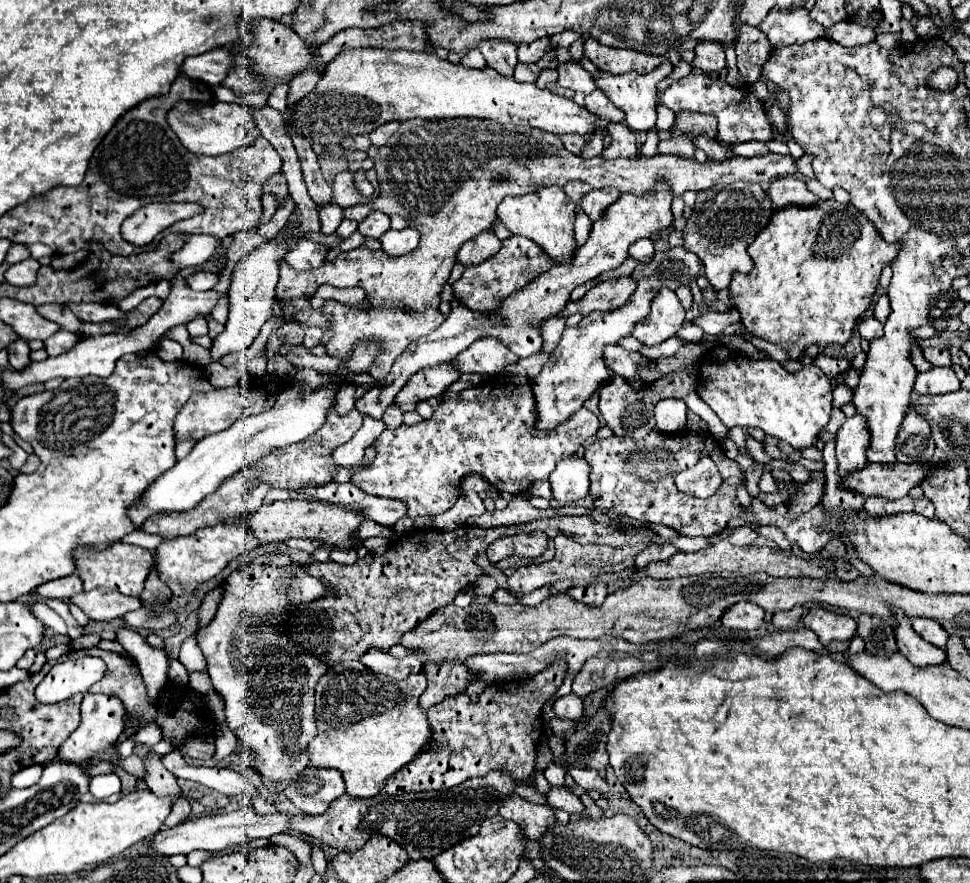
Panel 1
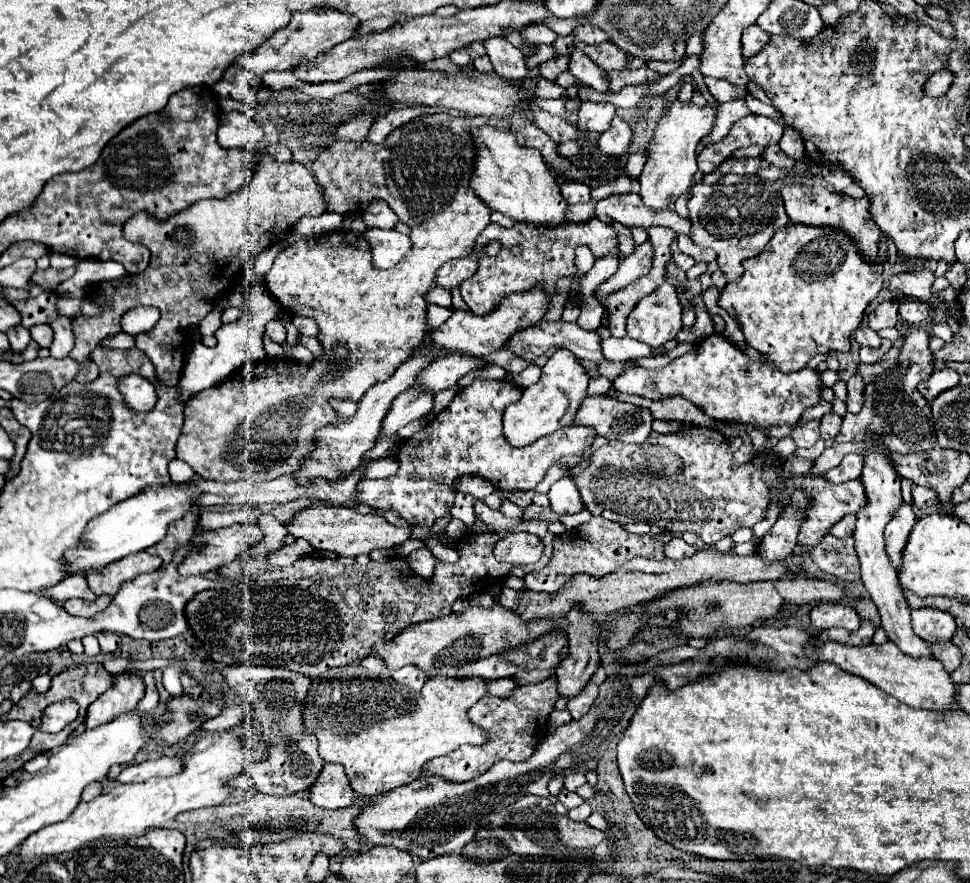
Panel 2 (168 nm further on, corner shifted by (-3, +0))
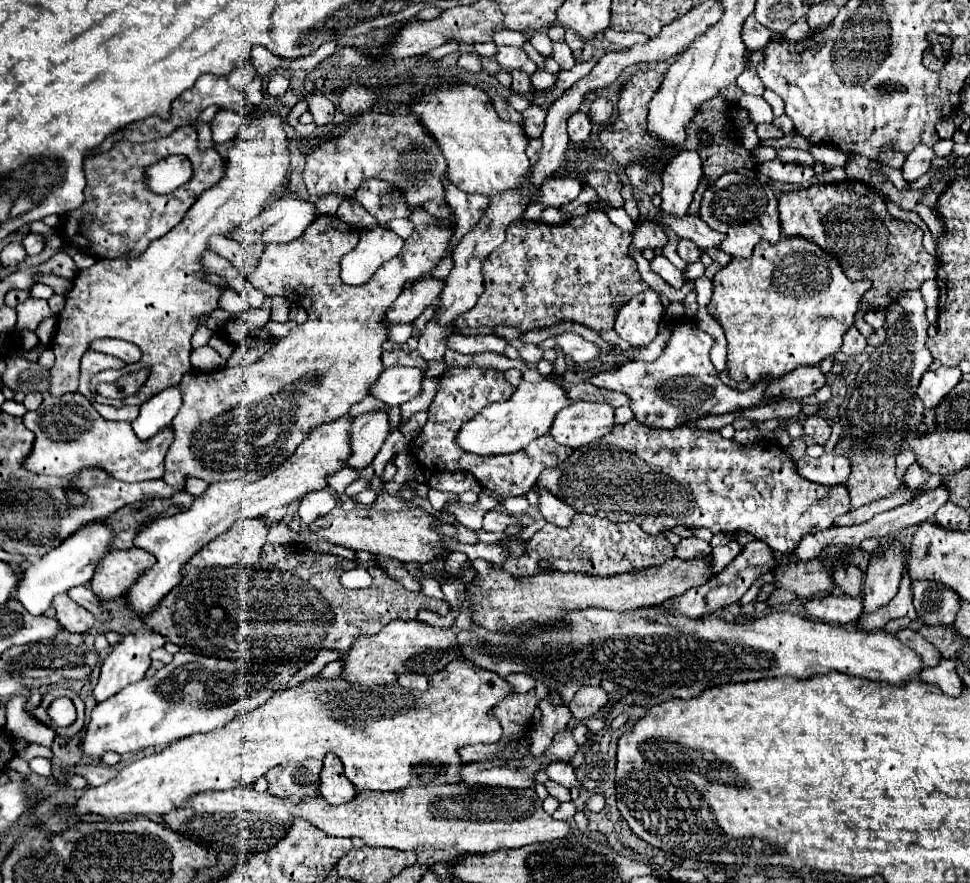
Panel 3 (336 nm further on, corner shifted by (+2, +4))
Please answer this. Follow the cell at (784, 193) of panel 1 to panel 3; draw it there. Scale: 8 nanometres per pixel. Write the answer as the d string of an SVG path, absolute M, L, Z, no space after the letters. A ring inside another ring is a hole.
M818 182L804 190L784 192L778 198L778 212L786 236L804 236L840 258L848 278L872 280L870 296L862 298L866 310L886 308L902 292L918 290L924 280L936 276L938 262L922 246L924 232L912 222L892 218L886 210L886 200L864 182Z

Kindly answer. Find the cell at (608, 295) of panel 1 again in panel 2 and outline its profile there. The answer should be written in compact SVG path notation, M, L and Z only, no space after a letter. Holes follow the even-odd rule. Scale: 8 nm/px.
M647 240L645 244L635 246L635 252L619 262L617 272L601 284L595 298L605 298L607 294L616 292L635 280L639 280L641 276L645 276L651 270L651 262L653 262L653 246Z

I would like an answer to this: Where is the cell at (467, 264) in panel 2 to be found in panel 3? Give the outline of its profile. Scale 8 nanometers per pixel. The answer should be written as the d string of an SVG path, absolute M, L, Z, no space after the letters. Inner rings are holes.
M428 276L424 280L414 282L410 288L404 288L404 292L396 298L396 304L392 304L388 312L390 322L410 322L416 320L444 290L446 280Z

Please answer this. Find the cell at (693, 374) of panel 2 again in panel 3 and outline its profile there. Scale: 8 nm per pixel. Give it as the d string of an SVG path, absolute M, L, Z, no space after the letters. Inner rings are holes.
M682 320L672 330L672 338L660 358L654 362L642 362L642 360L630 360L618 368L606 370L596 374L590 382L598 388L608 390L620 390L630 396L630 408L636 414L636 420L642 424L648 424L650 428L676 428L690 420L696 420L700 416L708 414L728 414L734 410L754 408L760 406L768 384L774 380L770 376L760 378L752 388L748 390L734 390L716 374L716 368L710 362L710 350L714 346L714 338L706 332L702 332L692 320Z

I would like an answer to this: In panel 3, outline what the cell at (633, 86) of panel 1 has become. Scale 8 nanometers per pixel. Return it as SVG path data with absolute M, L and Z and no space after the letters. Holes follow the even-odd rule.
M554 42L552 58L562 66L562 70L572 70L576 66L576 58L566 42Z

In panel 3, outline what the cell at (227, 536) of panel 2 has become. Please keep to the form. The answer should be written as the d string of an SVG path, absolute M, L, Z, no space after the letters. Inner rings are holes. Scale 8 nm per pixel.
M240 520L224 536L218 536L198 554L194 554L190 564L198 568L232 564L252 566L260 558L260 550L266 544L266 536L268 526L260 520Z

